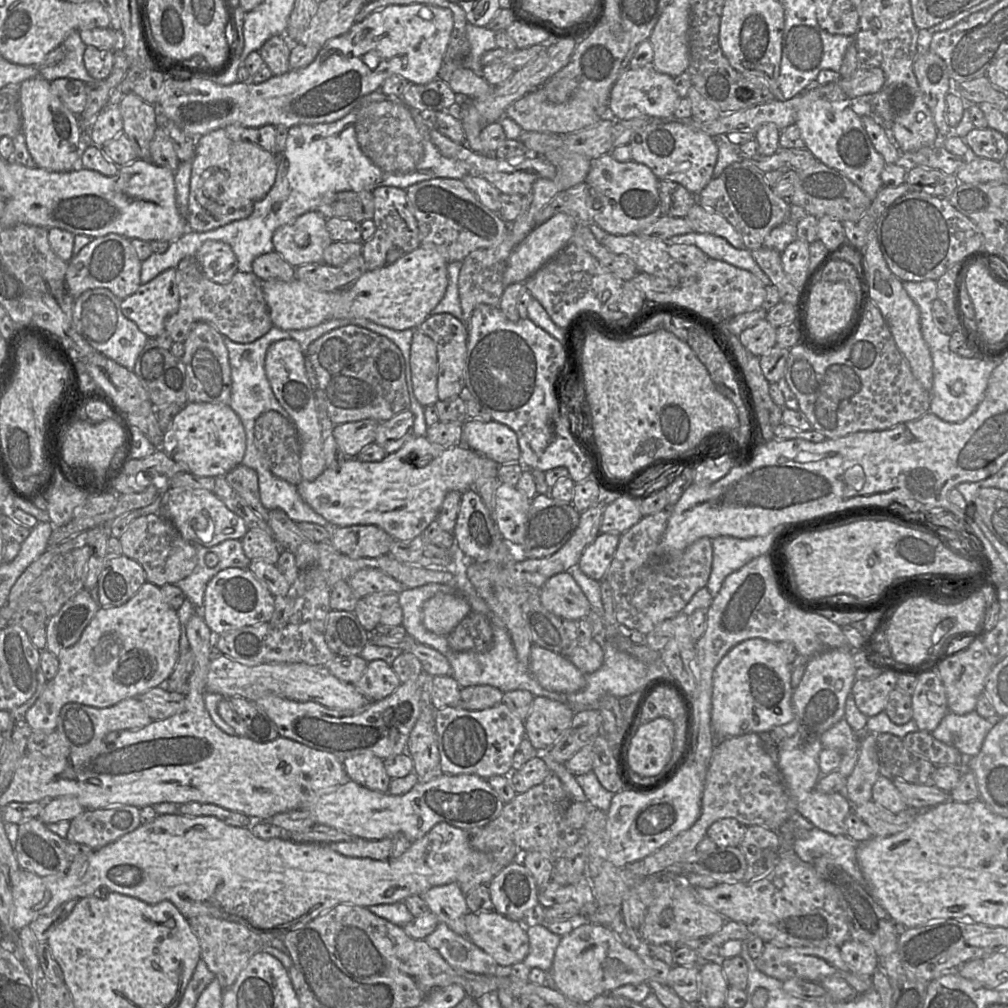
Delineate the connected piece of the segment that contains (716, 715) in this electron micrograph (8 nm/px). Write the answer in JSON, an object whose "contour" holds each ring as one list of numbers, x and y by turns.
{"contour":[[761,638,742,641,727,652,713,673,711,722,716,742,722,738,769,732,793,719,789,664,777,643]]}

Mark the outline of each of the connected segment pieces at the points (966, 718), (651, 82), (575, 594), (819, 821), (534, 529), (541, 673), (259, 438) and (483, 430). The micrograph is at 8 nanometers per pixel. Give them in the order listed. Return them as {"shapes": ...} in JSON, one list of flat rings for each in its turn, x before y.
{"shapes":[[[975,710,963,715,948,712,931,735,955,747,966,757,976,756,983,741,1001,717,998,715,983,718]],[[652,65,639,68,627,67,613,85,608,103,608,116,616,121,639,117,673,118,680,96,674,87,674,77,660,73]],[[569,572,552,576,539,591,542,605,559,617,580,620,592,610,588,598]],[[813,790,795,806,794,811,832,835,845,835,845,821,854,807,843,793,826,794]],[[537,494,530,501,524,554,527,559,548,557,557,552,578,526,580,512,572,503]],[[538,645,531,648,529,671,548,691,571,694,586,684,585,675,567,657]],[[283,409,264,413,256,420,254,444,274,476,291,485,303,481,298,433]],[[492,420,465,421,462,427,461,445,467,446,499,465,518,462,520,459,516,433,508,426]]]}

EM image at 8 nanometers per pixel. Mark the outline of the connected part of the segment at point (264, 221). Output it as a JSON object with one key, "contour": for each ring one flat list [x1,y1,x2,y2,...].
{"contour":[[377,90,365,96,359,105,346,116,331,123,301,124,289,128,285,148,278,155,278,169,275,182,263,199,254,206,252,214,225,224,216,229,197,232,187,230,180,238,170,243,162,253,153,253,142,261,140,280,145,284,160,273,175,268,187,256,208,240,222,241,231,246,237,261,239,272,252,271,253,261,260,255,274,251,273,235,286,224,299,216,316,211,326,195,342,191,372,192,379,187,395,187,406,190,408,187,435,178,463,179,475,170,466,163,446,157,433,143,431,129,424,123,421,111,408,106,401,96,384,94]]}

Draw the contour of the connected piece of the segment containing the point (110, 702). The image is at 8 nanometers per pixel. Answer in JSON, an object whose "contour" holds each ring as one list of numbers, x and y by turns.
{"contour":[[144,583,139,591,120,606,100,608,84,629,80,639,57,657,59,668,41,696,26,713,26,721,33,730,52,732,56,728,61,708,78,703,96,708,108,708,123,700,136,698,159,687,173,672,179,657,181,627,176,610,164,600,160,587]]}

